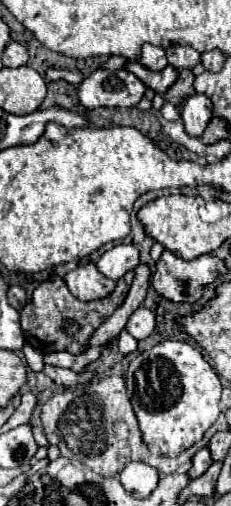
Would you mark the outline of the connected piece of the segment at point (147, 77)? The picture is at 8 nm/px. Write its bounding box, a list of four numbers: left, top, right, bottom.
[125,62,179,94]

